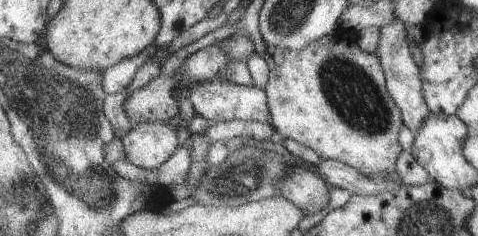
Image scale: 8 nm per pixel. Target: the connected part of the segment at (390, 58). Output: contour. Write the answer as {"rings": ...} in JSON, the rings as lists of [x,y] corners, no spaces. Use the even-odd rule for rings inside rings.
{"rings":[[[392,16],[389,25],[380,27],[380,40],[376,53],[382,60],[383,69],[386,71],[387,87],[393,99],[398,103],[402,111],[402,117],[406,127],[414,134],[419,133],[423,127],[423,121],[431,115],[431,109],[424,95],[424,87],[419,65],[413,59],[413,53],[409,49],[408,25],[401,19]]]}

